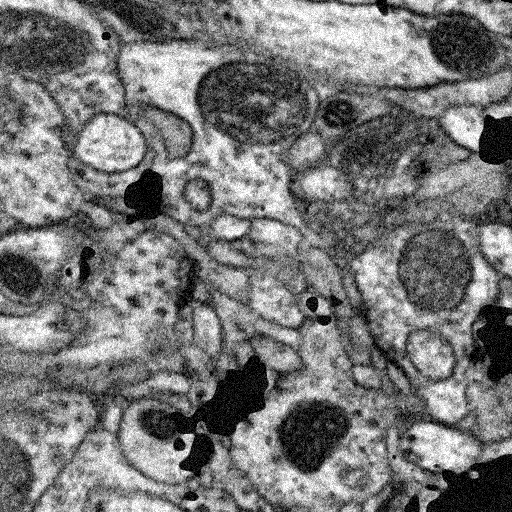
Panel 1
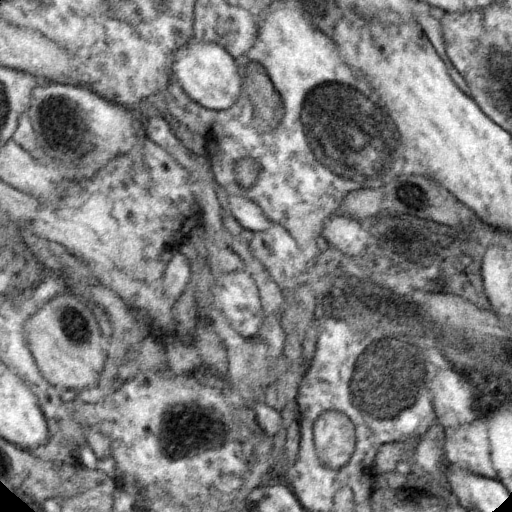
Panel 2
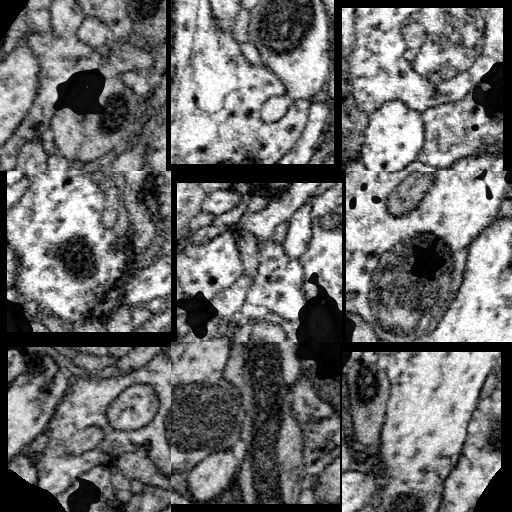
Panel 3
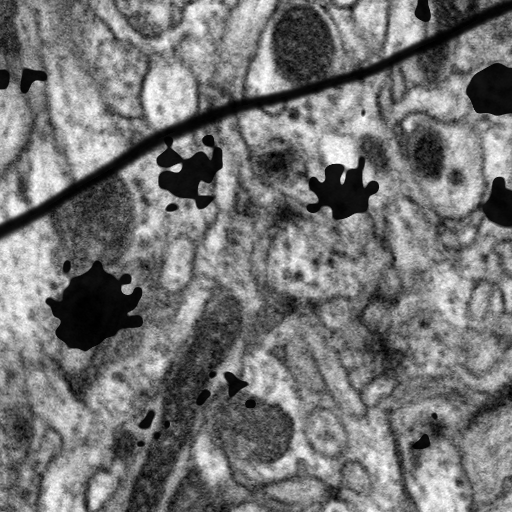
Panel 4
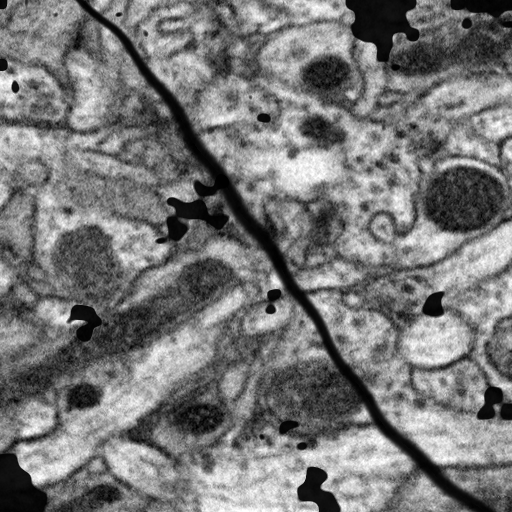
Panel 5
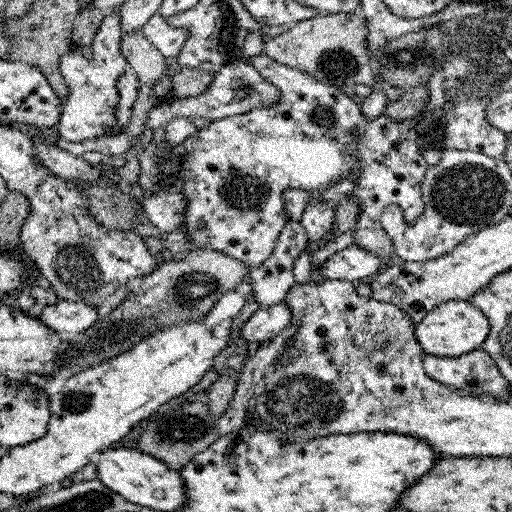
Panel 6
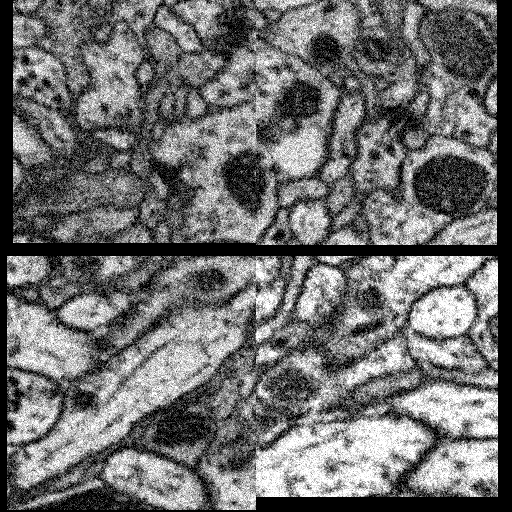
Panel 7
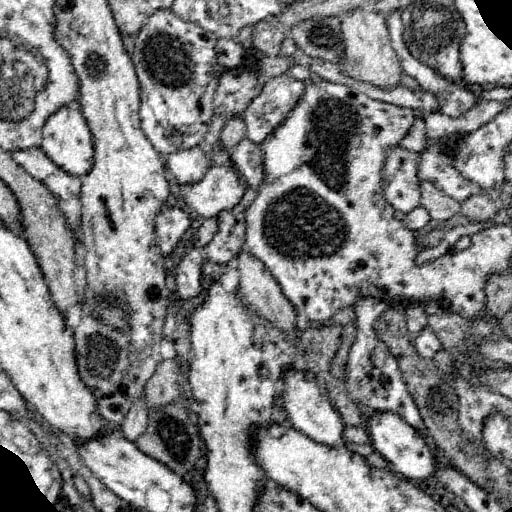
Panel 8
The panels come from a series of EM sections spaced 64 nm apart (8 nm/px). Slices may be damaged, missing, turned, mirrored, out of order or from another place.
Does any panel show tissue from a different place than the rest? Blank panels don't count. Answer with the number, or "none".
none

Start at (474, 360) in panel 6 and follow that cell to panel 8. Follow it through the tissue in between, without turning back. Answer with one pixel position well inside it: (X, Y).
(64, 187)

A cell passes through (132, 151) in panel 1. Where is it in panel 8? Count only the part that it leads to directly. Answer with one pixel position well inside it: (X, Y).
(67, 140)

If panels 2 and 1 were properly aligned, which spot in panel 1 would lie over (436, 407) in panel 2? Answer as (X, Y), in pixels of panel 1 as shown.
(491, 264)

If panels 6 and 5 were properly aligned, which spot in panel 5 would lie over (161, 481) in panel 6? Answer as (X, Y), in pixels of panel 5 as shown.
(170, 474)

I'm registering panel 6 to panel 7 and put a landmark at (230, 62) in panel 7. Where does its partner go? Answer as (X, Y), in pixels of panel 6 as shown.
(217, 75)

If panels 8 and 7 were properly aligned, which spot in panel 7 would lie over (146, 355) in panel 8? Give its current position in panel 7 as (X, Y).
(255, 400)

